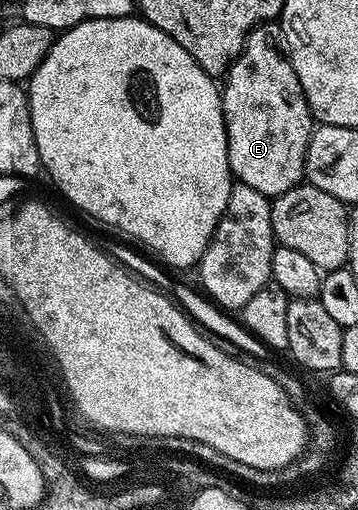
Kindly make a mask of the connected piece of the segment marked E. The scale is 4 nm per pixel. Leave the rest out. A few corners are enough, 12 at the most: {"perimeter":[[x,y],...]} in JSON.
{"perimeter":[[278,21],[222,79],[232,175],[300,185],[313,119]]}

